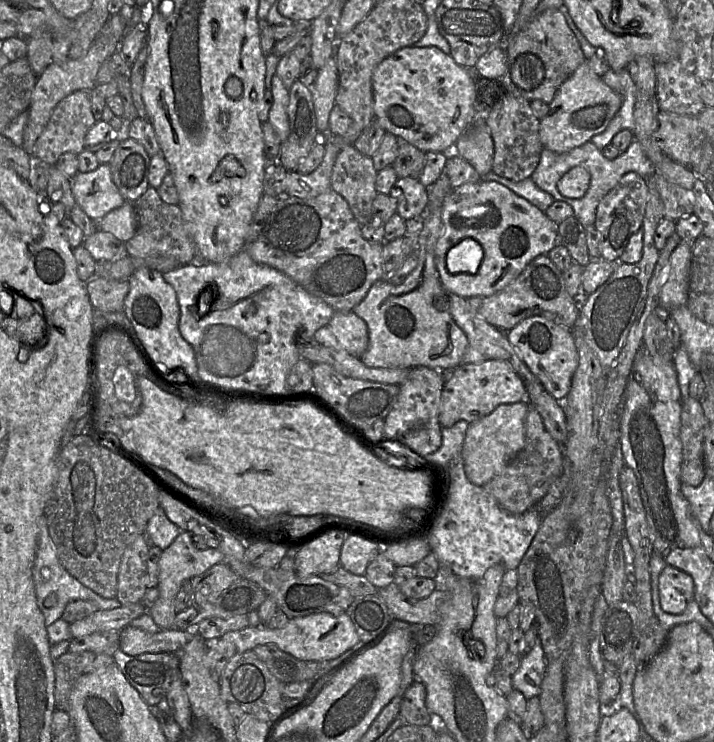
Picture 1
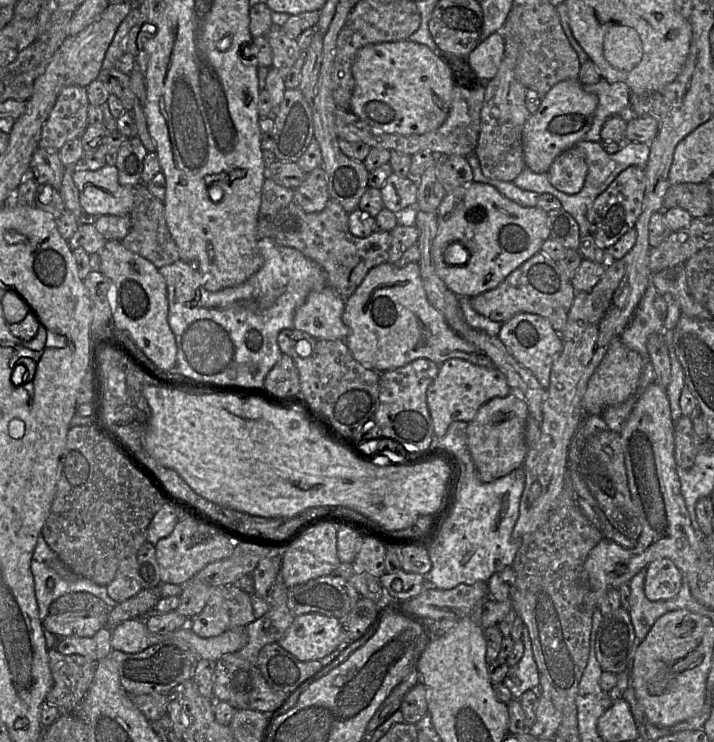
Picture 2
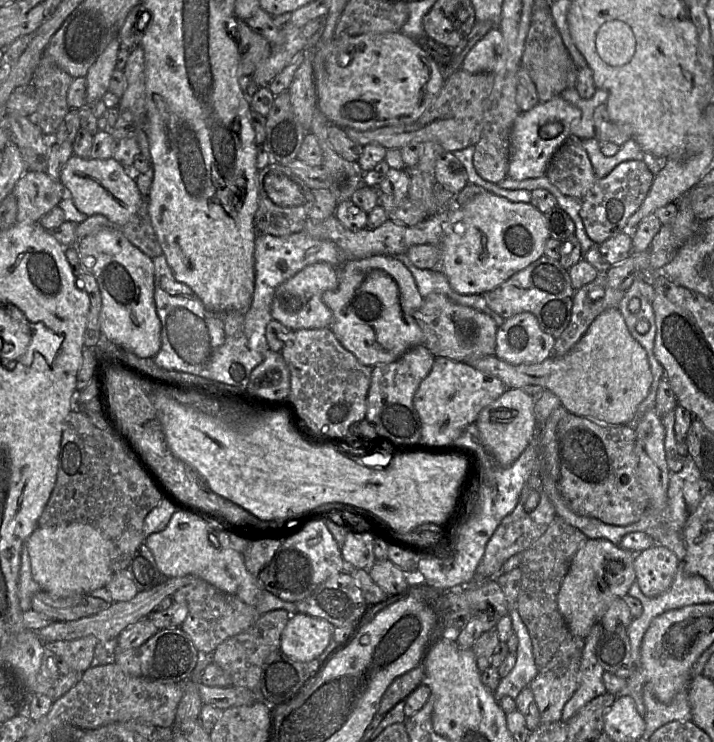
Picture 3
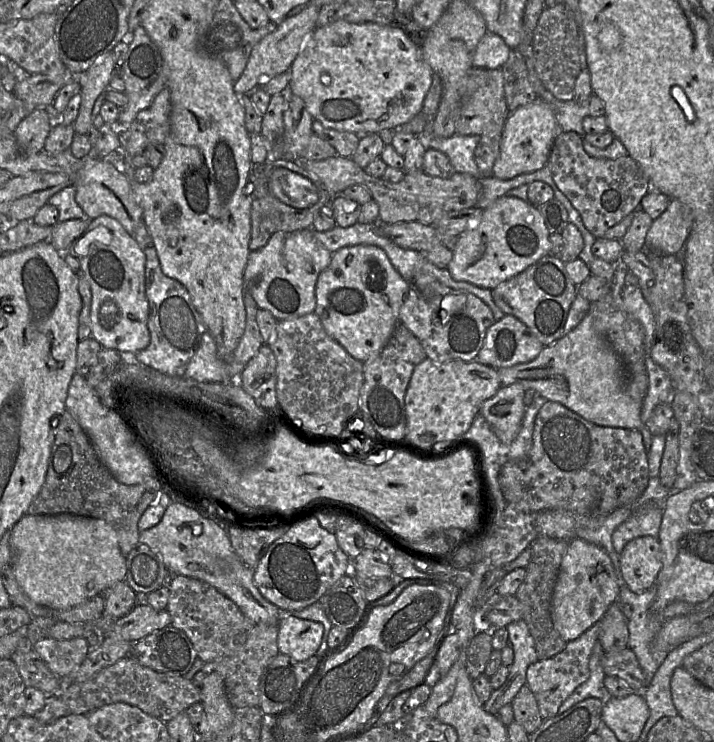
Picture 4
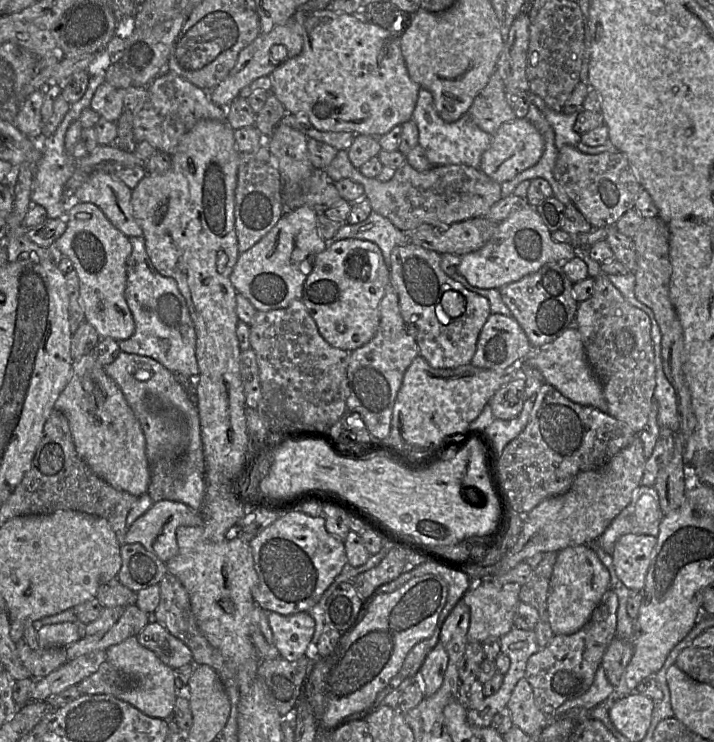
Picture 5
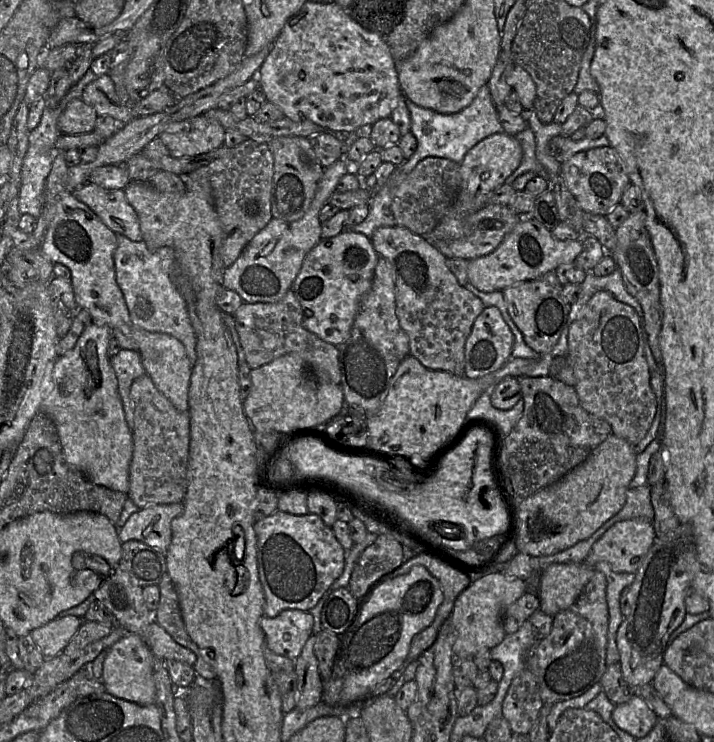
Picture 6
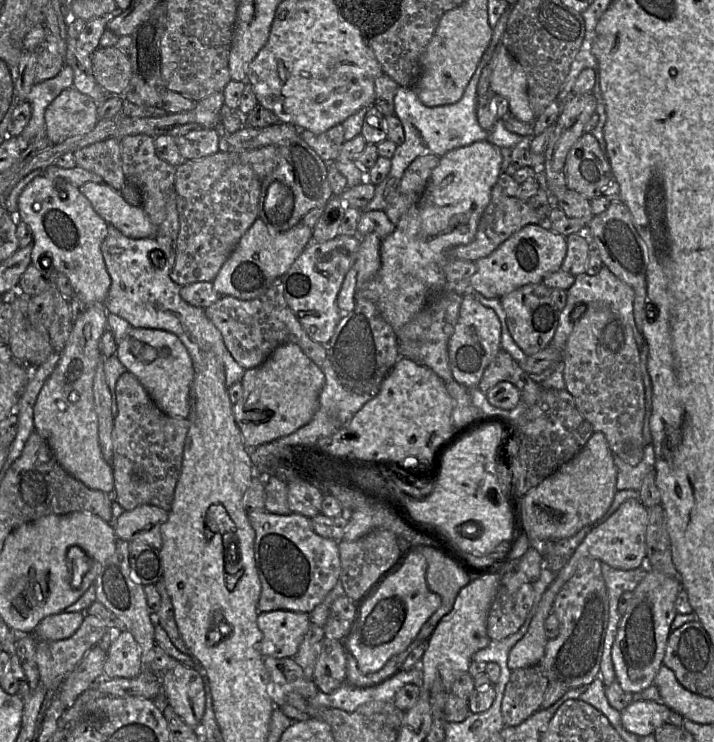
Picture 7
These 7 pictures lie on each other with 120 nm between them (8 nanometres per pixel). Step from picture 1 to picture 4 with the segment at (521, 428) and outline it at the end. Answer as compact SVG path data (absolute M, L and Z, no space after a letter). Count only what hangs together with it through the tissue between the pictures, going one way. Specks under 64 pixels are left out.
M520 383L501 386L480 409L479 414L484 416L493 432L504 444L511 444L522 428L526 411L525 391Z

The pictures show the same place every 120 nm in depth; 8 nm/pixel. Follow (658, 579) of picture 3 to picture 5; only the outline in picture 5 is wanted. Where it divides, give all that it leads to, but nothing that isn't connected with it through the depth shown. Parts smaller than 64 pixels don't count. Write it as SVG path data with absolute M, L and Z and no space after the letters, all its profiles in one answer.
M626 534L616 542L611 554L618 578L627 588L642 591L657 537Z

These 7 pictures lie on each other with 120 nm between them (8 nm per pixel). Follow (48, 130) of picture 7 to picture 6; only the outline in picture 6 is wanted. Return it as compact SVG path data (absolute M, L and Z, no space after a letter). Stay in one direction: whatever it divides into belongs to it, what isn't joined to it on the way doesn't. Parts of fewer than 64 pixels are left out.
M76 98L68 102L58 118L57 126L61 134L84 134L95 129L96 119L94 108L86 104L82 98Z

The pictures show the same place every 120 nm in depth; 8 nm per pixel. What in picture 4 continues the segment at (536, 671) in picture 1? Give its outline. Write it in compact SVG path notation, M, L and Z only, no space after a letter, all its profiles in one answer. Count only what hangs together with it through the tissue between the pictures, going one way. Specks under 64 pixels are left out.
M524 620L506 626L509 645L513 648L514 659L509 666L508 676L499 688L492 691L490 698L483 703L483 709L495 715L497 711L512 700L521 687L526 684L528 667L538 659L534 639Z

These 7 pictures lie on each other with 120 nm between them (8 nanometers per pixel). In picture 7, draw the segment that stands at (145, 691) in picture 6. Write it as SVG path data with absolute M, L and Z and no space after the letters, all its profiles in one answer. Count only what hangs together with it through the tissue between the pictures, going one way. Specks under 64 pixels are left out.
M127 630L114 635L108 649L102 678L137 677L144 669L138 643Z

